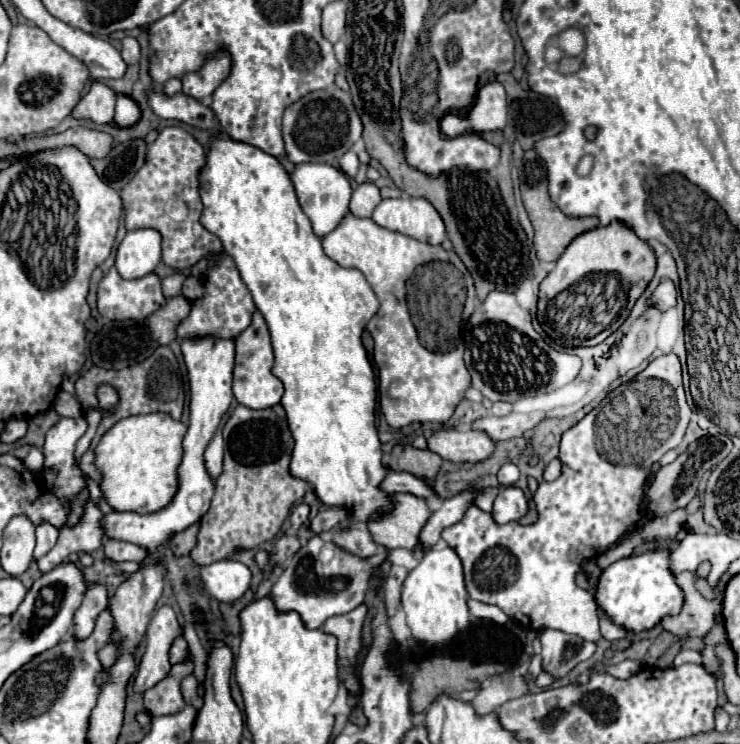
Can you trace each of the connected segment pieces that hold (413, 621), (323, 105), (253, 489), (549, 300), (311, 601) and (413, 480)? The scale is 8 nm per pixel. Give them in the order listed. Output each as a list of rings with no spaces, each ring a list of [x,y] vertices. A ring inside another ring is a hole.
[[[437,546],[437,548],[427,550],[423,560],[405,578],[401,602],[403,602],[403,610],[407,614],[407,626],[411,628],[413,638],[423,644],[429,644],[429,646],[445,644],[447,640],[451,640],[451,636],[455,636],[455,632],[461,632],[463,628],[467,628],[467,624],[469,624],[467,590],[465,590],[465,580],[463,580],[461,558],[457,556],[457,552],[451,546]]]
[[[331,84],[331,88],[309,92],[307,98],[291,104],[283,114],[283,140],[287,148],[287,158],[293,164],[301,162],[327,162],[331,164],[343,156],[363,132],[361,118],[353,106],[349,92]]]
[[[281,404],[267,410],[237,406],[223,426],[223,438],[223,472],[215,480],[215,496],[211,500],[211,508],[201,518],[197,546],[189,554],[193,562],[201,562],[199,566],[231,558],[241,550],[255,548],[275,538],[291,508],[309,490],[305,480],[299,480],[289,472],[293,436],[289,432]]]
[[[611,222],[605,228],[595,228],[583,236],[577,236],[555,262],[555,268],[541,282],[537,320],[543,332],[563,348],[597,346],[623,324],[653,274],[655,252],[647,242],[639,240],[629,226]],[[595,272],[615,274],[627,290],[627,300],[619,302],[619,288],[609,288],[609,284],[595,284]],[[609,290],[617,292],[611,294]]]
[[[313,536],[303,548],[299,548],[293,558],[285,562],[283,574],[275,580],[271,588],[271,598],[275,600],[281,612],[299,612],[307,628],[321,628],[327,618],[347,614],[365,602],[371,578],[379,572],[387,556],[387,550],[379,550],[369,558],[361,558],[351,552],[345,552],[335,542],[325,542],[319,536]]]
[[[389,470],[387,476],[383,478],[381,486],[379,486],[383,492],[387,494],[395,494],[395,492],[409,492],[413,496],[419,496],[419,498],[427,498],[427,496],[435,496],[435,492],[417,476],[413,474],[407,474],[407,472],[395,472],[395,470]]]

